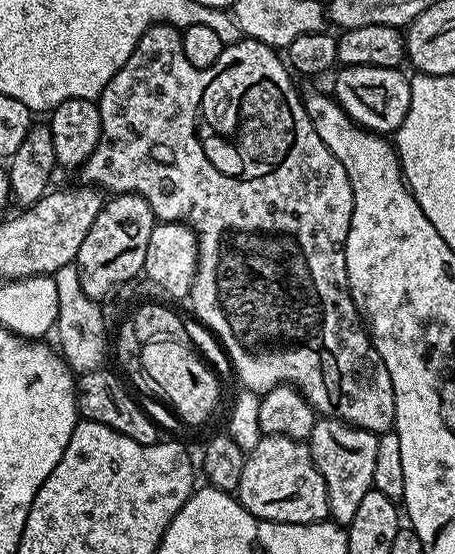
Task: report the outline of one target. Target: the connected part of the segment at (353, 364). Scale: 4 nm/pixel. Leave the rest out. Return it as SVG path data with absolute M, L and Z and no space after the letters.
M154 24L152 28L145 30L145 34L141 34L125 66L121 66L121 70L113 74L113 78L99 96L97 103L101 114L101 138L93 154L89 154L89 158L81 166L81 173L83 172L87 179L84 181L88 185L100 190L111 194L132 192L135 196L145 198L156 221L189 221L189 226L195 231L199 241L199 267L196 268L191 283L189 304L195 307L200 322L208 324L219 335L220 342L227 347L227 356L246 391L262 394L273 390L278 384L291 384L302 392L316 413L327 418L344 420L354 428L382 434L395 427L393 382L389 378L389 370L385 370L385 362L381 362L375 345L371 342L364 317L359 315L359 309L355 307L347 285L345 246L353 218L353 186L349 182L349 174L345 174L345 166L332 154L329 146L321 142L321 134L317 134L311 113L305 110L300 89L295 89L291 76L293 77L292 69L276 49L270 48L265 42L246 38L239 39L236 44L226 45L221 58L217 58L213 66L198 68L189 62L189 58L185 58L182 31L172 24Z

